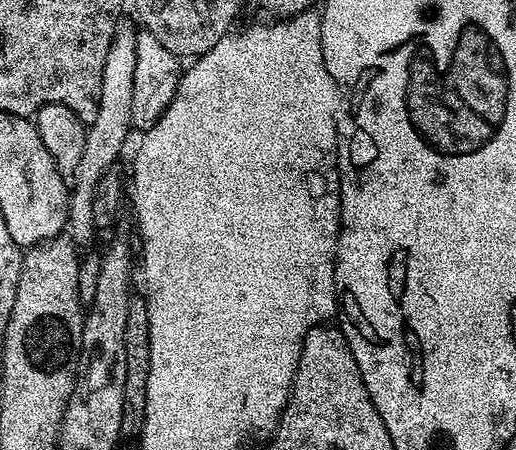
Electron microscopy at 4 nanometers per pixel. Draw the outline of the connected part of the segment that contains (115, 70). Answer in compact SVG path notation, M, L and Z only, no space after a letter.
M121 25L115 30L113 43L105 59L105 70L102 72L101 96L98 103L97 117L88 126L84 154L80 160L77 175L69 189L67 199L66 236L75 242L76 246L84 247L95 237L97 226L93 215L93 195L97 183L105 171L114 168L115 162L132 128L133 105L133 72L136 67L136 28Z

